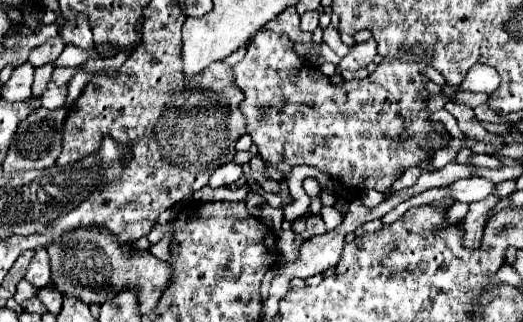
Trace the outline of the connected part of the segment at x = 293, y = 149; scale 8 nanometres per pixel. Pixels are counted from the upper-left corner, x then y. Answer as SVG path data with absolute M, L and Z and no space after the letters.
M261 29L261 33L257 33L257 37L253 37L247 45L243 61L233 65L233 83L245 95L239 105L247 123L245 133L253 139L253 145L257 145L261 159L275 167L283 177L287 177L297 165L309 165L325 171L347 189L357 189L357 193L365 193L369 189L385 193L405 169L431 161L433 153L447 147L453 139L449 133L437 133L433 129L433 121L429 119L429 79L423 75L423 69L429 65L431 55L427 51L423 51L421 59L417 59L417 55L401 45L399 57L385 57L375 71L369 73L369 77L361 81L339 81L335 87L319 71L319 67L311 63L305 65L305 59L295 53L293 41L285 33Z

